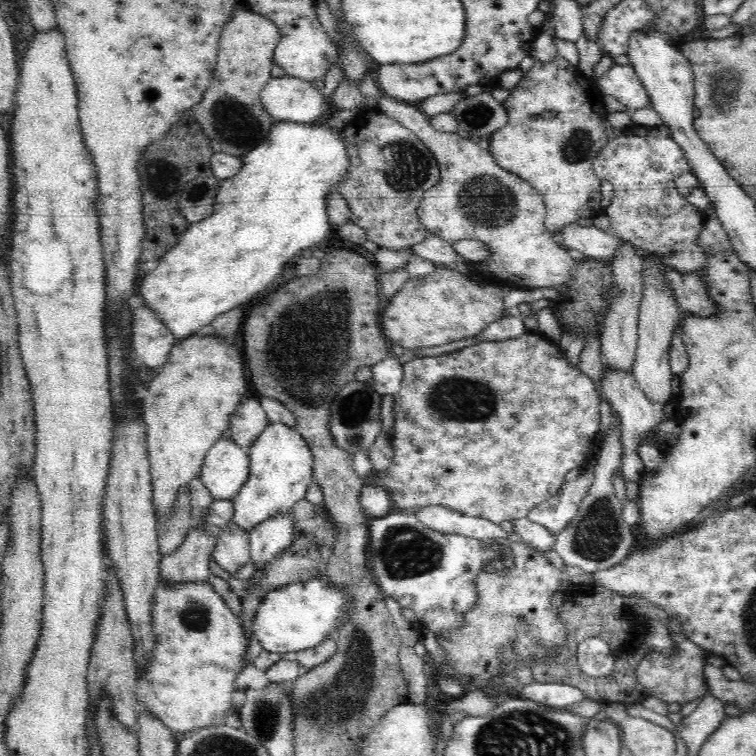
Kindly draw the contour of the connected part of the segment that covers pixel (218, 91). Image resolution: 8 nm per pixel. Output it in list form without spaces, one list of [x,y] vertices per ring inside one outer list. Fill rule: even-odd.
[[[238,9],[222,28],[217,50],[217,65],[213,70],[204,98],[192,108],[194,122],[213,140],[217,150],[241,158],[266,140],[277,120],[261,105],[260,93],[272,78],[274,48],[280,42],[280,31],[269,18]]]

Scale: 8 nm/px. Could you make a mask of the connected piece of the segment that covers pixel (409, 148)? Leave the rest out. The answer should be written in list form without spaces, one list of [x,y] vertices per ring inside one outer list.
[[[377,109],[359,111],[353,120],[347,121],[342,139],[346,143],[350,166],[336,191],[347,201],[354,217],[352,222],[363,228],[367,239],[378,248],[411,250],[416,244],[421,244],[429,232],[420,223],[417,209],[424,194],[441,182],[441,172],[434,153],[409,128]]]

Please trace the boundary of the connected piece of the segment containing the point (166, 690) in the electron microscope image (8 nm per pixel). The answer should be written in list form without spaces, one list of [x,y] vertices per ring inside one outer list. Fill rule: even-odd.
[[[158,578],[158,586],[154,590],[154,606],[152,606],[152,627],[154,627],[154,637],[156,637],[156,646],[152,652],[151,662],[146,669],[138,672],[137,680],[137,701],[146,706],[147,710],[162,721],[162,723],[170,730],[182,735],[190,735],[196,733],[199,729],[208,727],[218,718],[218,716],[228,716],[237,712],[240,703],[240,694],[237,692],[235,680],[239,674],[247,666],[247,640],[246,633],[242,629],[242,623],[239,616],[232,612],[232,609],[226,605],[223,598],[213,589],[213,586],[207,581],[187,581],[187,582],[165,582]]]

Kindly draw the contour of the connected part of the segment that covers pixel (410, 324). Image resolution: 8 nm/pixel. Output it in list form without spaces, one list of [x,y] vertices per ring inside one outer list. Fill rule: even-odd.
[[[436,268],[432,274],[428,276],[418,276],[418,278],[409,278],[400,290],[390,298],[390,301],[383,303],[381,307],[381,329],[386,336],[388,342],[400,344],[406,350],[414,350],[416,348],[425,348],[427,350],[432,346],[440,346],[441,344],[448,344],[451,342],[456,342],[457,340],[463,338],[470,338],[476,336],[476,334],[481,333],[486,327],[494,322],[498,322],[504,317],[504,295],[505,291],[495,282],[484,283],[484,281],[472,280],[459,272],[450,270],[448,268]]]

